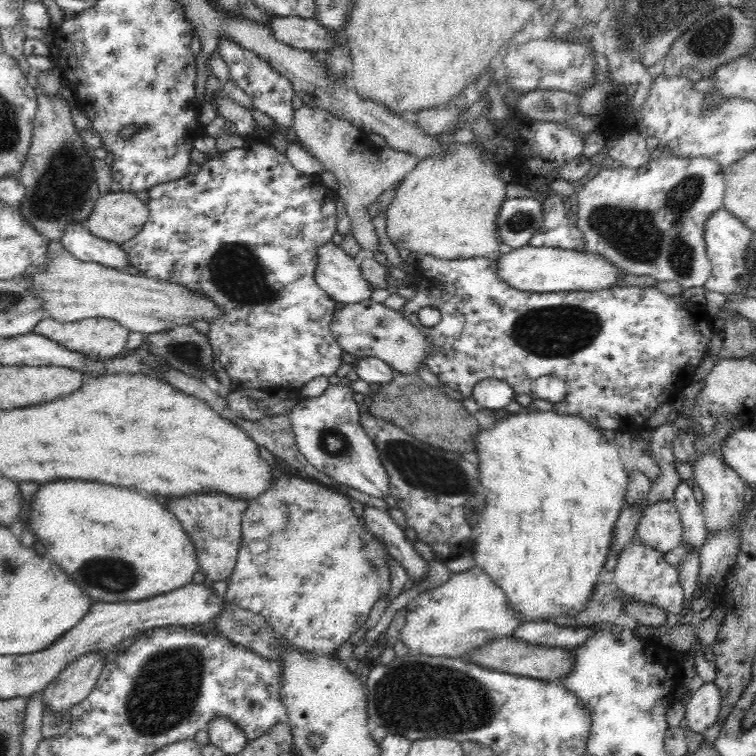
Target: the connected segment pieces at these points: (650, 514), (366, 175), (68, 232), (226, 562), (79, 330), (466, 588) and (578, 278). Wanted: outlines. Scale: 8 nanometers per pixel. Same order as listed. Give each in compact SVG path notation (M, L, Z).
M658 501L643 509L637 528L640 542L665 554L682 543L682 523L673 501Z
M303 107L294 111L292 128L296 132L302 147L312 156L316 156L327 171L332 172L339 183L338 197L344 203L346 214L350 219L352 237L360 245L361 255L376 256L383 253L369 206L380 193L392 188L417 165L416 157L388 147L384 151L376 150L369 134L356 129L352 123L336 118L331 112L320 107Z
M84 220L70 222L60 239L62 246L82 262L95 262L116 270L128 266L128 257L121 246L94 236Z
M196 494L168 504L167 509L181 522L184 532L194 543L198 570L213 582L226 582L235 569L242 540L241 518L249 503L246 499L234 499L228 495Z
M46 316L34 327L33 332L51 338L52 341L64 346L64 348L82 353L90 359L110 359L118 357L118 354L126 349L130 330L124 328L119 322L108 318L87 318L78 322L62 323L55 318Z
M476 566L450 574L442 585L413 598L404 611L406 624L398 638L408 650L428 656L468 656L496 639L509 637L521 625L516 611L508 607L502 589Z
M520 246L503 253L496 258L496 279L506 283L508 287L528 292L572 292L572 290L602 290L616 285L616 278L622 273L610 265L606 258L596 254L586 254L582 251L555 249L547 246Z

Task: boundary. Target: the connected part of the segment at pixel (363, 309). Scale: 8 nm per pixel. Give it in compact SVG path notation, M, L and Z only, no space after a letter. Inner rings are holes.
M370 300L345 304L334 310L330 322L330 335L344 353L352 355L356 361L364 358L378 358L391 366L394 372L419 375L418 370L432 358L434 347L402 313L390 309L384 303Z

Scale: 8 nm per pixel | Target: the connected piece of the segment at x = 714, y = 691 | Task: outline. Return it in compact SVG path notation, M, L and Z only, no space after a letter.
M704 683L691 693L688 704L683 709L687 728L692 732L703 733L716 724L721 709L720 691L714 683Z

